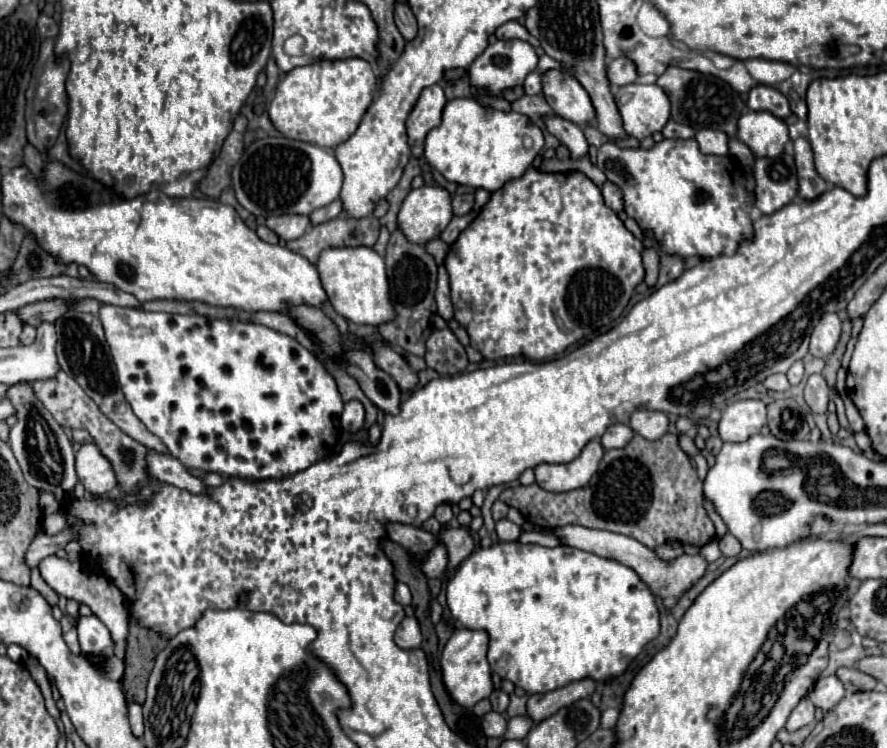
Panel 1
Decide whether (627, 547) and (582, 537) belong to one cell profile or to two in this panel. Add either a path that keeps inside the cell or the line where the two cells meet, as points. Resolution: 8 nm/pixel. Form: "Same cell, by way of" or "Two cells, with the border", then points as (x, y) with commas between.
Same cell, by way of (605, 538)

